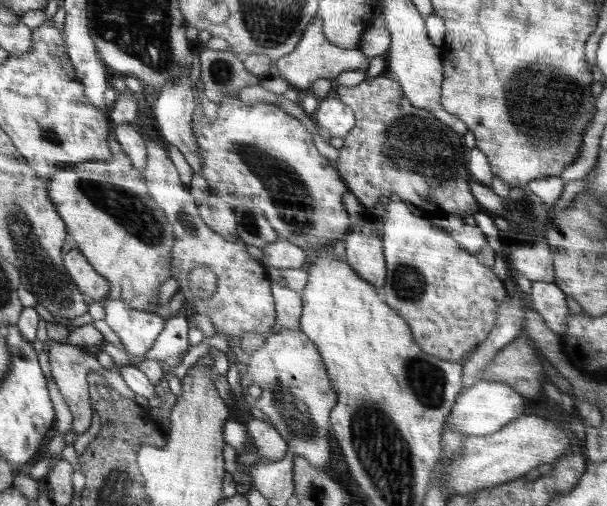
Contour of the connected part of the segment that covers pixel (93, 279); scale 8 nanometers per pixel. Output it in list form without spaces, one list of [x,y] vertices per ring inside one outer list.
[[[78,248],[66,253],[65,264],[66,269],[69,269],[70,277],[74,278],[82,293],[86,293],[95,301],[104,299],[110,293],[111,284],[108,278],[102,277]]]

